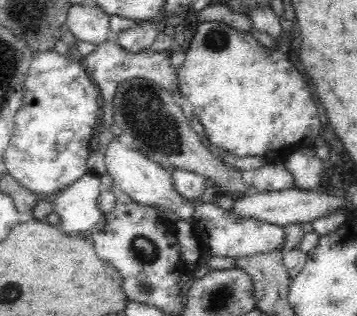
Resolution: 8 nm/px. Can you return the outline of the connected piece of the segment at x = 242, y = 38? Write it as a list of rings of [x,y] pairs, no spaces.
[[[221,21],[200,22],[185,49],[179,87],[184,99],[193,106],[194,115],[203,124],[205,139],[236,156],[258,155],[266,162],[281,162],[290,153],[313,149],[321,129],[317,105],[303,75],[297,73],[281,53],[270,52],[252,34],[240,32]]]

